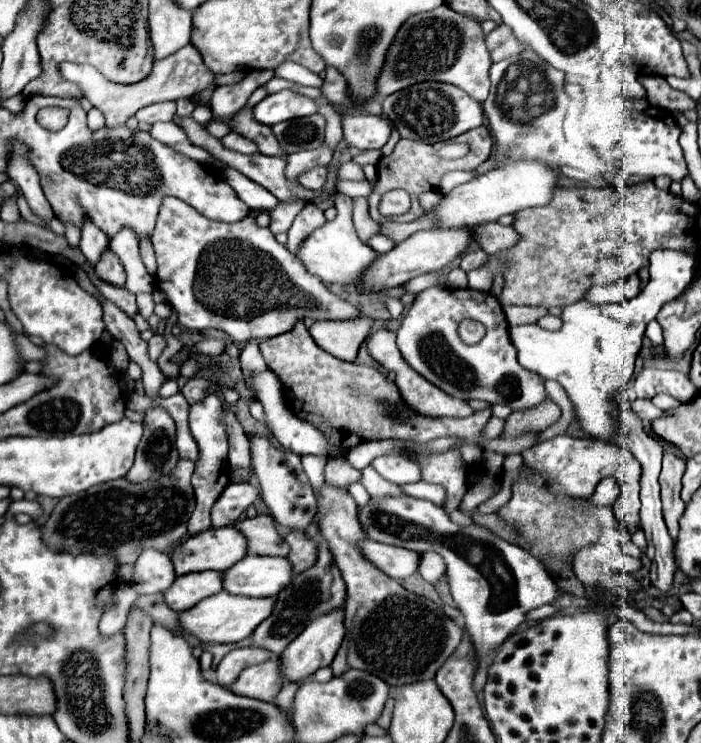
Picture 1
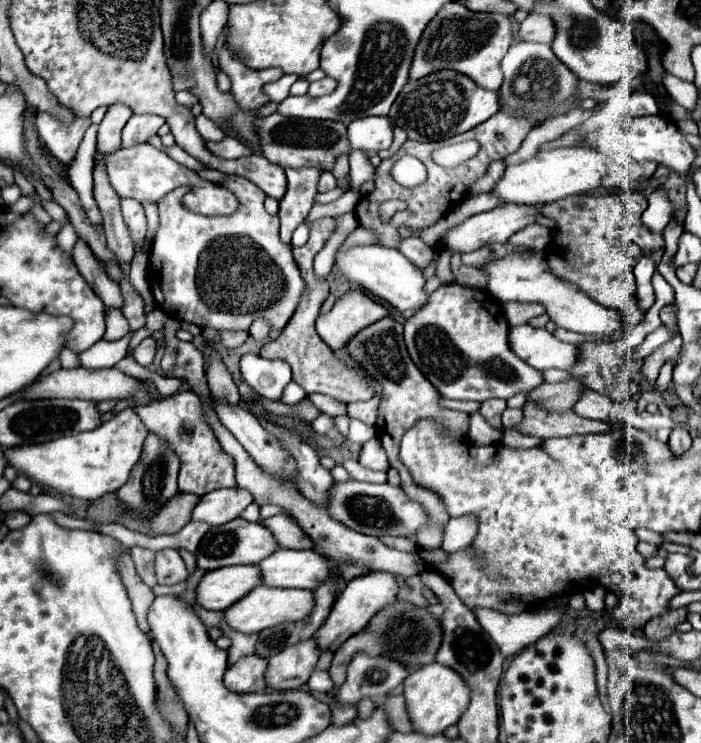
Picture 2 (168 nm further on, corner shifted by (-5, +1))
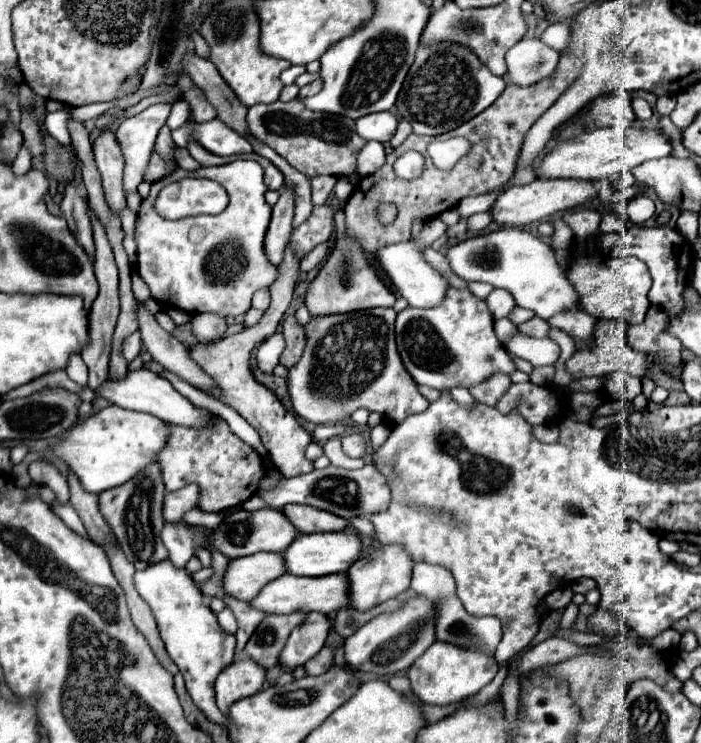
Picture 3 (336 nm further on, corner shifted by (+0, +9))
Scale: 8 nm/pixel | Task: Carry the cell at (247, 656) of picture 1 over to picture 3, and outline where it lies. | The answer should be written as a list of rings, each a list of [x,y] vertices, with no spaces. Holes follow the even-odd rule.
[[[251,658],[235,660],[227,670],[223,670],[215,682],[217,706],[229,716],[229,706],[241,698],[253,696],[261,690],[265,682],[265,668],[257,666]]]

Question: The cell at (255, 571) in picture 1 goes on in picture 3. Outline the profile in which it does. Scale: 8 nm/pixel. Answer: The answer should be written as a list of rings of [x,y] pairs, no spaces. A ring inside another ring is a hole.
[[[323,532],[323,534],[301,534],[283,552],[287,572],[295,576],[327,576],[335,572],[347,572],[361,554],[361,536],[347,532]]]

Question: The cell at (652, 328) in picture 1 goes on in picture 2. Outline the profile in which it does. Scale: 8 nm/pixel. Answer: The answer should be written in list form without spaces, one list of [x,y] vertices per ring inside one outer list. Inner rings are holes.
[[[666,361],[660,369],[659,377],[655,383],[654,391],[664,391],[669,387],[672,381],[672,371],[675,366],[675,361]]]

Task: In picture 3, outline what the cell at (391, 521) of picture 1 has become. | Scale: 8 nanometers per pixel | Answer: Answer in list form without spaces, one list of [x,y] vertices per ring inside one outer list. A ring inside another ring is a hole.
[[[365,464],[359,470],[345,470],[337,466],[327,466],[323,470],[313,470],[303,476],[295,478],[281,478],[275,488],[259,492],[259,496],[265,500],[269,508],[283,508],[287,504],[309,504],[321,510],[329,510],[337,516],[343,516],[347,520],[355,516],[371,516],[375,512],[385,510],[389,506],[389,486],[385,482],[385,476],[373,466]]]

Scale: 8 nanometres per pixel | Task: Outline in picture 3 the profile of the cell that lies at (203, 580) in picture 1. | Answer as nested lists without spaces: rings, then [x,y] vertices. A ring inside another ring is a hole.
[[[257,552],[243,556],[229,564],[225,572],[225,590],[235,598],[249,602],[265,584],[273,582],[285,572],[285,558],[279,552]]]

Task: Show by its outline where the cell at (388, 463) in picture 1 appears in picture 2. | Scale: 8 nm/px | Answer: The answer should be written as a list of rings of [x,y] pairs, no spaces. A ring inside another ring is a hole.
[[[374,438],[374,440],[370,440],[370,442],[366,442],[362,446],[360,456],[358,456],[358,462],[364,468],[370,468],[370,470],[380,470],[380,472],[388,472],[390,470],[386,450],[382,448],[382,444],[380,444],[378,438]]]

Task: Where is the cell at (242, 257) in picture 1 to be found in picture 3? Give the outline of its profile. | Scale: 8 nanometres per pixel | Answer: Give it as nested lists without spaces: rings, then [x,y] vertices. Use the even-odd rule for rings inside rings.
[[[235,160],[225,166],[199,168],[195,172],[177,168],[167,178],[153,182],[135,222],[137,272],[149,286],[151,298],[167,308],[181,308],[189,314],[245,314],[251,308],[253,292],[259,290],[259,286],[271,286],[273,274],[277,274],[277,268],[265,262],[265,252],[261,250],[271,220],[271,206],[265,202],[265,192],[263,168],[251,160]],[[181,178],[209,178],[219,182],[229,194],[229,206],[217,216],[191,216],[177,222],[161,218],[153,210],[153,202],[163,186]],[[193,226],[203,228],[203,240],[189,240]]]

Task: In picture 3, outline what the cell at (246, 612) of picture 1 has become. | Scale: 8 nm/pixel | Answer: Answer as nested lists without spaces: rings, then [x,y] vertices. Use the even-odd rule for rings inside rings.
[[[283,574],[273,584],[269,582],[255,600],[251,600],[251,606],[257,606],[259,610],[271,612],[271,614],[289,614],[289,612],[337,612],[341,608],[349,606],[349,576],[347,574],[329,574],[321,578],[305,578],[305,576],[293,576]]]

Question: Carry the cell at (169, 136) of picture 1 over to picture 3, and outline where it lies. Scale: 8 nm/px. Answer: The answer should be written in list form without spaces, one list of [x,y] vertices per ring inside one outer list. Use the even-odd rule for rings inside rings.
[[[213,118],[203,124],[189,120],[181,128],[173,130],[175,146],[183,148],[191,140],[199,142],[205,150],[209,150],[211,154],[217,154],[217,156],[235,156],[235,154],[251,152],[251,144],[241,134],[237,134],[229,126],[225,126],[225,122],[219,118]]]

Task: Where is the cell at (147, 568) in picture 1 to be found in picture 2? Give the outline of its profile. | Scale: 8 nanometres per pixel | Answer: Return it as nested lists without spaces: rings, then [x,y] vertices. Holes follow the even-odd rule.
[[[164,548],[164,550],[156,552],[154,572],[156,572],[158,584],[168,584],[168,586],[184,582],[188,576],[184,562],[182,562],[178,550],[174,550],[174,548]]]

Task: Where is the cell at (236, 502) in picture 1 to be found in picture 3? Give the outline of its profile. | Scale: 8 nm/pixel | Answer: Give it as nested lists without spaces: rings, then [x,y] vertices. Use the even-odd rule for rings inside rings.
[[[185,486],[177,492],[167,492],[163,500],[165,522],[181,522],[183,512],[197,508],[197,486]]]

